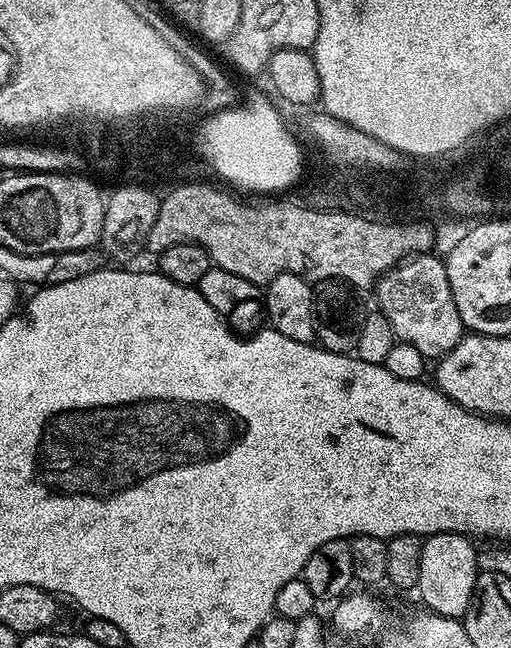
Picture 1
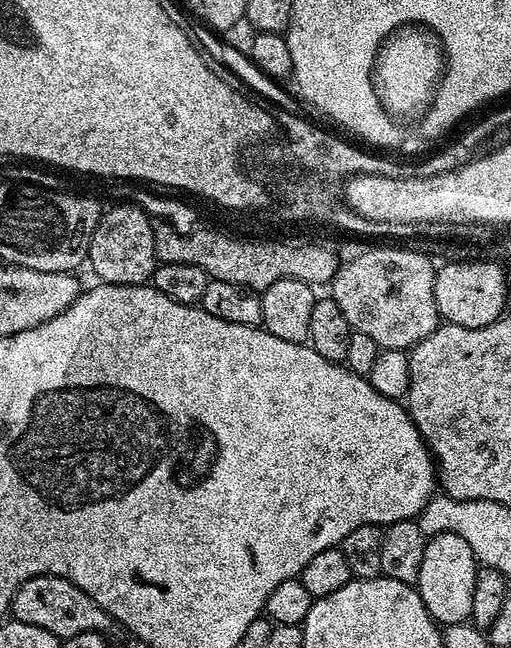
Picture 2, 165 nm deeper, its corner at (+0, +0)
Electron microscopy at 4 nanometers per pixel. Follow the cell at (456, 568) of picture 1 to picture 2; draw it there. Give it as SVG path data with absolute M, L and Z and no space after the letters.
M438 533L428 540L422 554L422 570L418 570L415 587L426 610L441 626L463 624L471 617L474 603L474 582L478 561L464 538L454 533Z

